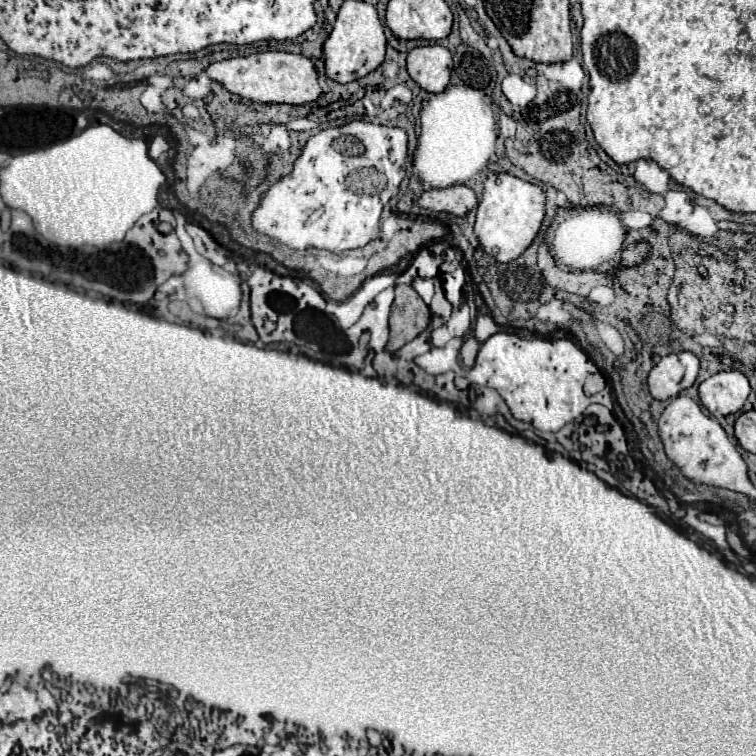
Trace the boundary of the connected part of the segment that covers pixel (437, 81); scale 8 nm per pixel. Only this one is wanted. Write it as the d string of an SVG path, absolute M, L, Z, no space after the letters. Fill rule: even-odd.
M417 46L407 56L407 72L427 92L443 92L451 78L451 52L443 46Z

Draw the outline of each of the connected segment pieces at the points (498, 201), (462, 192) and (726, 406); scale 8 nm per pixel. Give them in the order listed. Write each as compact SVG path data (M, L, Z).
M491 174L485 180L483 196L479 198L475 234L483 250L499 262L517 260L537 236L545 218L545 194L537 184L509 176Z
M467 186L427 190L419 198L419 206L435 212L449 212L453 216L465 216L471 208L477 206L477 196Z
M737 370L717 372L699 384L699 400L715 418L739 412L749 392L749 380Z

